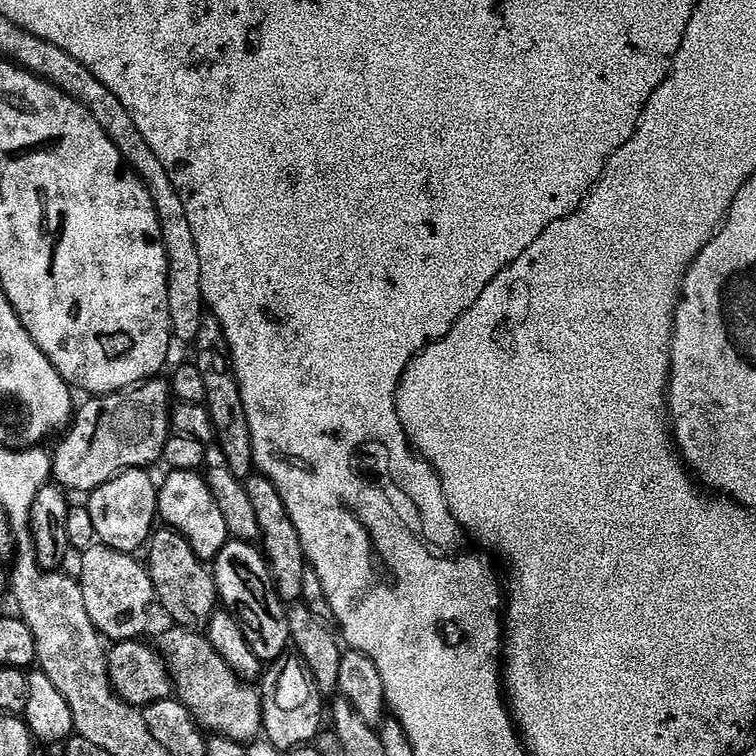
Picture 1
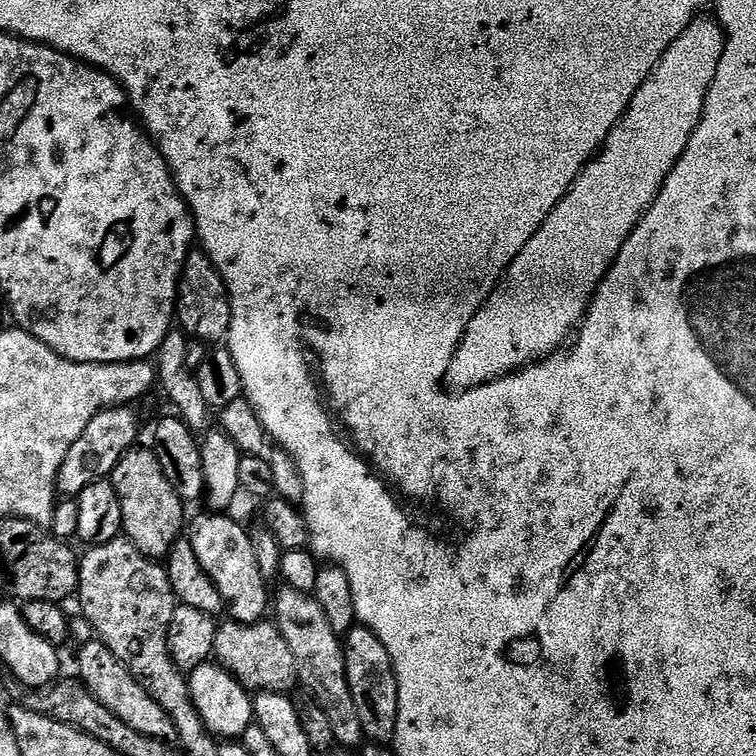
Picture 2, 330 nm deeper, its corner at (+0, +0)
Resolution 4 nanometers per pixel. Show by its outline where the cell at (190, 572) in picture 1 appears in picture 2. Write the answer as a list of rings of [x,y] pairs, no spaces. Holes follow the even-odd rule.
[[[151,447],[132,448],[120,459],[118,466],[114,466],[110,482],[122,506],[123,535],[148,559],[163,561],[182,539],[186,528],[186,504],[180,499],[174,486],[170,486],[170,478],[166,478],[162,462],[158,462],[155,451]]]

